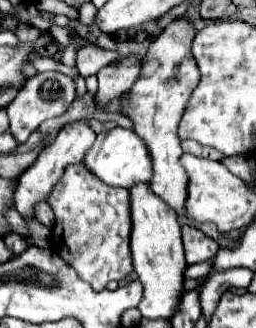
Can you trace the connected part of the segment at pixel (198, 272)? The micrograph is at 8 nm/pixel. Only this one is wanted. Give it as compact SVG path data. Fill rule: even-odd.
M201 262L195 266L189 266L189 272L185 272L185 278L201 278L211 272L211 262Z

